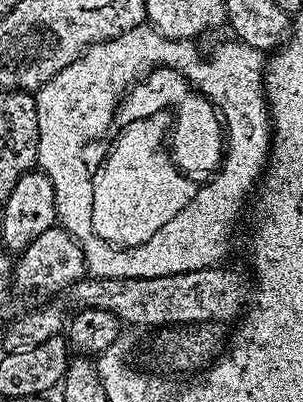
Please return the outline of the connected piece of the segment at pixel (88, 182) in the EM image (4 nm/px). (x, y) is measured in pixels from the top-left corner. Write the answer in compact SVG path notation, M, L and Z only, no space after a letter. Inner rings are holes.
M140 28L137 30L130 30L116 38L110 38L107 42L99 42L95 46L88 46L83 57L78 62L73 63L72 66L67 66L57 76L53 76L47 81L44 86L35 94L35 107L37 108L37 132L39 139L37 140L37 152L39 157L37 159L38 169L46 174L48 180L51 182L51 191L55 194L55 217L58 225L67 230L76 240L79 241L79 247L83 249L83 261L85 263L85 270L90 277L93 278L156 278L157 276L173 276L174 274L184 274L185 272L193 272L194 270L209 270L220 265L219 262L231 250L231 237L235 234L235 221L239 218L239 213L243 210L243 201L256 189L257 183L262 179L263 171L267 165L267 156L271 153L271 124L267 112L267 95L263 93L263 72L265 69L265 58L262 53L248 46L244 46L242 42L232 41L232 46L219 46L212 52L208 58L202 58L197 51L194 50L192 43L187 40L180 40L178 38L162 38L150 28ZM149 62L171 62L177 66L177 70L173 74L177 74L181 78L181 82L185 84L187 92L191 90L193 94L199 96L209 96L213 100L219 102L219 106L223 108L223 116L227 118L227 132L229 132L229 154L227 154L227 162L225 162L225 170L221 172L221 176L217 176L217 182L213 182L211 186L207 186L199 198L95 198L95 186L97 186L97 178L99 172L103 172L103 168L107 166L109 158L115 154L115 148L119 146L117 142L117 132L113 132L113 124L117 120L117 116L121 114L117 96L121 92L121 88L125 86L125 82L131 76L123 76L123 74L135 74L141 68L147 68ZM85 142L85 156L77 156L83 154L79 152L81 144Z

